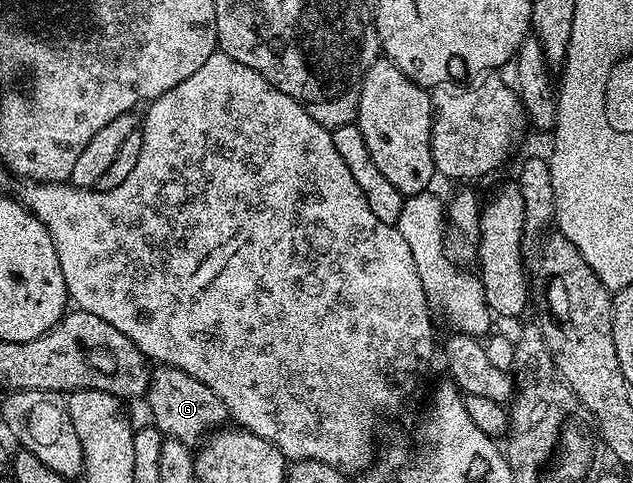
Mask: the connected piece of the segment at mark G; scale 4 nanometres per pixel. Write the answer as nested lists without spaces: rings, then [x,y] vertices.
[[[168,364],[151,369],[146,403],[152,411],[151,423],[164,436],[189,446],[199,445],[229,419],[228,407],[222,402],[222,398],[218,398],[218,394],[214,394],[214,390],[210,390],[210,386]]]

